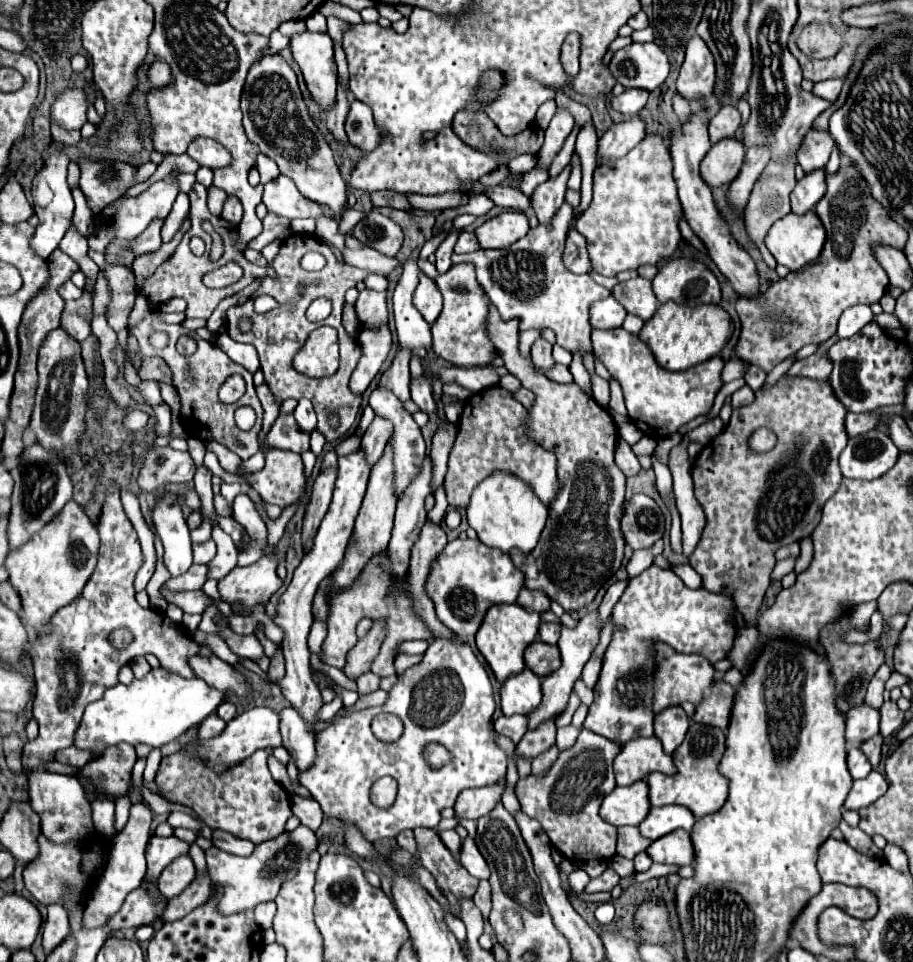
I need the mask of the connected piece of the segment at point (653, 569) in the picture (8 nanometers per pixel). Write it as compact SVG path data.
M652 564L640 576L630 578L622 598L616 602L616 606L612 610L616 626L614 626L612 642L604 654L604 666L602 666L598 684L594 686L594 702L592 702L588 716L584 720L584 728L594 734L600 734L616 744L626 744L628 740L634 740L640 736L652 736L654 734L654 730L652 730L652 720L654 720L652 696L654 696L654 666L656 666L652 644L666 642L676 652L700 654L714 664L714 662L726 658L728 650L732 648L734 636L736 636L736 628L726 622L726 616L732 608L734 608L734 604L732 604L730 596L714 594L714 592L708 592L706 588L692 590L674 574L672 568L660 568L660 566Z

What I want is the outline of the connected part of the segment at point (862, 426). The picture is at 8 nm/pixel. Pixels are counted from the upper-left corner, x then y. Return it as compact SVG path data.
M848 412L848 416L846 416L846 432L848 432L848 436L864 434L864 432L876 428L878 420L880 420L880 416L876 412L864 412L864 414Z

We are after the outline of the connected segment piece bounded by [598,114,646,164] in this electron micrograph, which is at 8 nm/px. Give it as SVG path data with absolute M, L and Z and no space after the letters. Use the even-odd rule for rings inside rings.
M640 114L632 116L630 120L612 124L598 140L598 152L602 154L600 164L604 164L606 160L622 158L640 140L644 140L644 136L646 136L646 122Z

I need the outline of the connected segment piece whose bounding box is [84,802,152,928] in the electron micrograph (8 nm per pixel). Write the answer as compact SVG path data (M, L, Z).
M136 802L130 806L130 818L126 822L126 826L122 828L122 832L118 832L114 836L114 844L106 862L106 868L100 876L100 882L96 886L96 894L90 898L86 912L84 912L84 924L88 928L96 928L100 924L104 924L108 920L108 916L116 914L116 910L122 906L124 898L128 896L128 892L132 892L134 888L140 886L144 874L146 874L146 858L144 858L144 848L152 836L150 832L150 824L152 824L152 810L148 808L148 804L144 802Z

